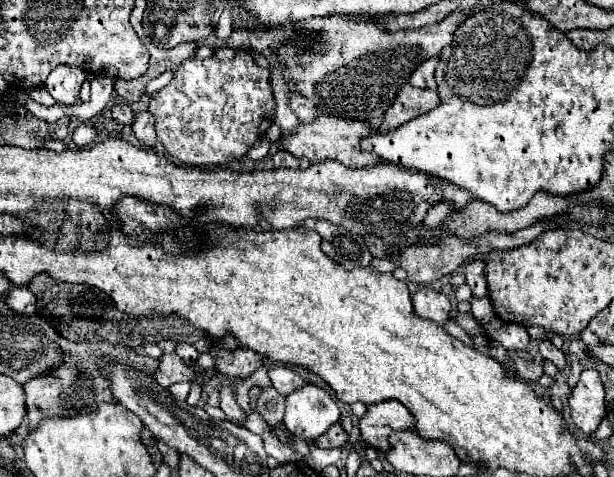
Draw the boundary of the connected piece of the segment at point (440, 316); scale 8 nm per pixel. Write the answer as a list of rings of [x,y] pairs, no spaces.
[[[420,287],[414,297],[414,313],[422,319],[434,321],[438,325],[444,325],[450,319],[450,301],[446,295],[430,289],[430,287]]]

